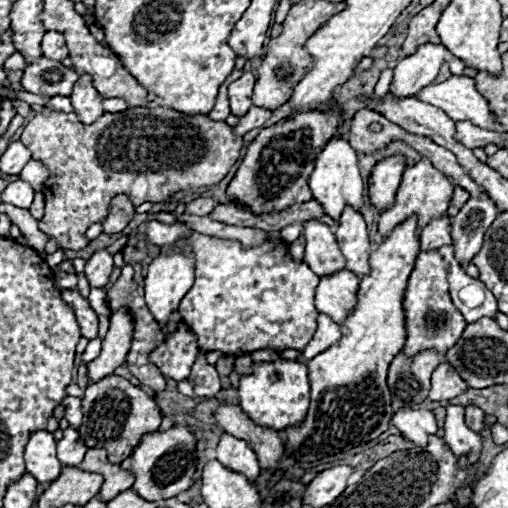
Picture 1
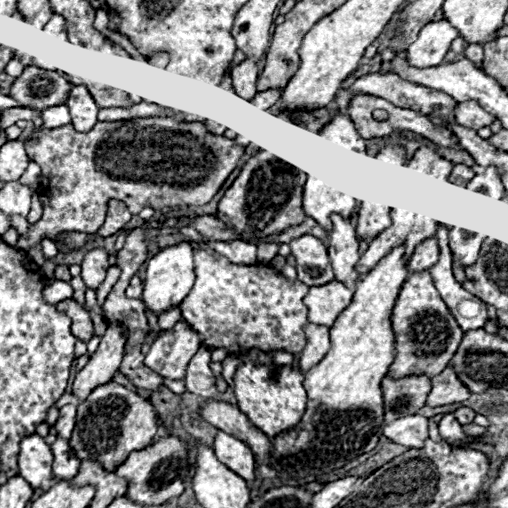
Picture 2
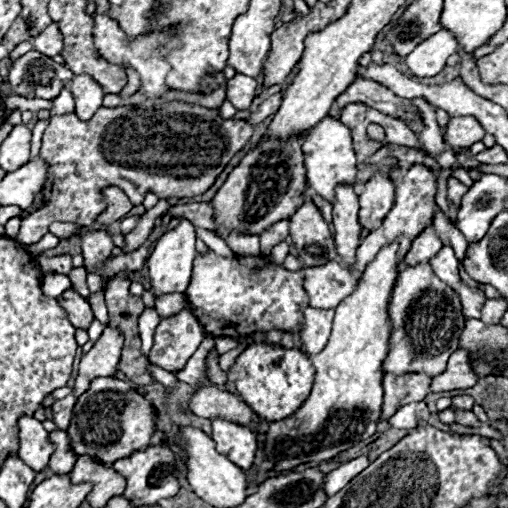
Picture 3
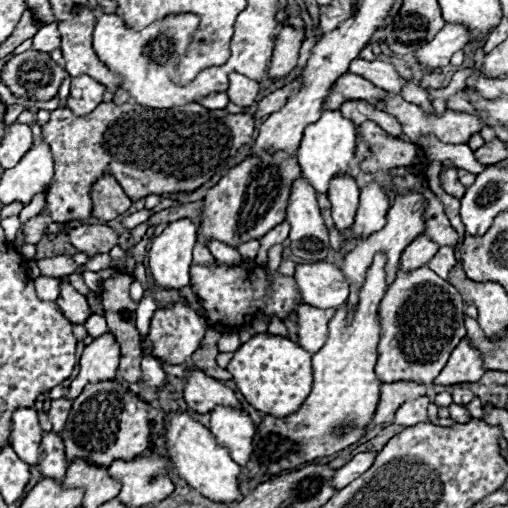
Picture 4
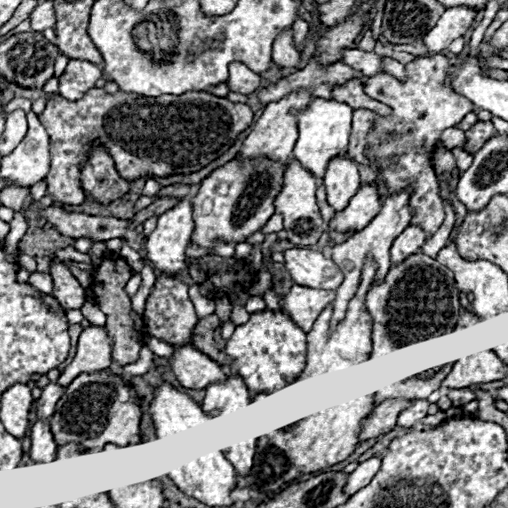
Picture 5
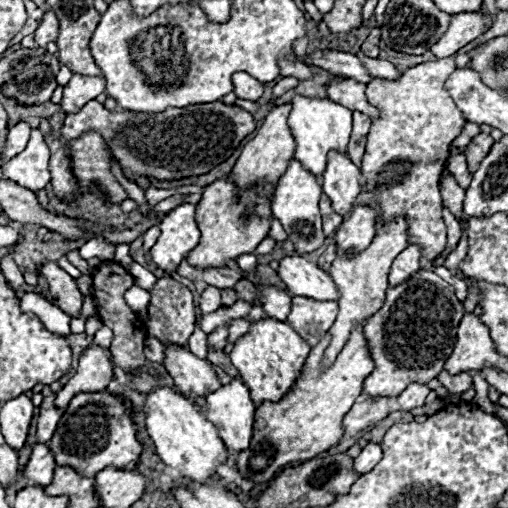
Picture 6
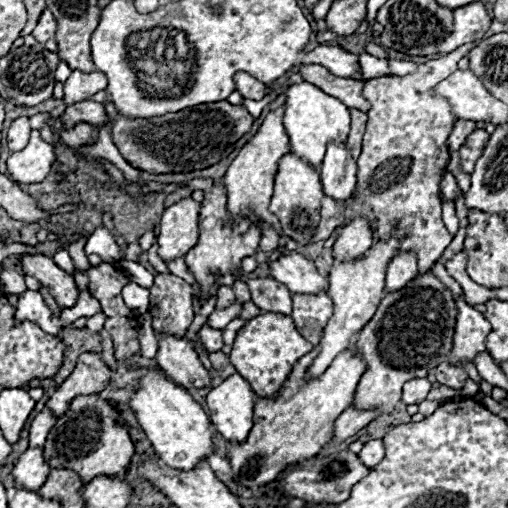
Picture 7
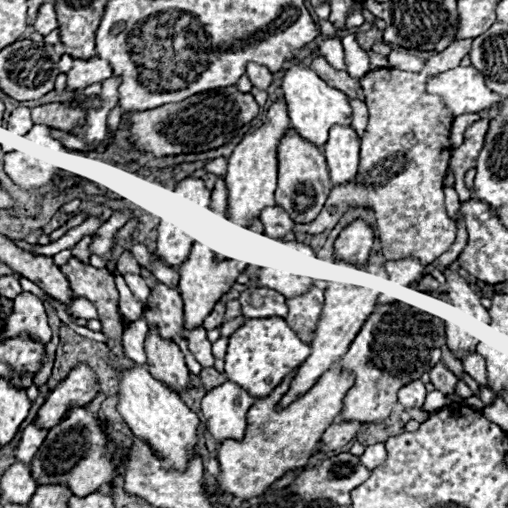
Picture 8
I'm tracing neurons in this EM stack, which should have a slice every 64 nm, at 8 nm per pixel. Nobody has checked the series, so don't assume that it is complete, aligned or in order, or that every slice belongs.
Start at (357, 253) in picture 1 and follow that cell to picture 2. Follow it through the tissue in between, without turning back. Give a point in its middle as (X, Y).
(344, 253)

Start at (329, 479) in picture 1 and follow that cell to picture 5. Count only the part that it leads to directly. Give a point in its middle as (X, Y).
(368, 470)

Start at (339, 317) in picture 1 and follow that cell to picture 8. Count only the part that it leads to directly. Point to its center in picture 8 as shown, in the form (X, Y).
(291, 279)

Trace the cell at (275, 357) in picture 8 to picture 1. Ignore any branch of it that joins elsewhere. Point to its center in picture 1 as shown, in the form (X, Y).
(276, 395)

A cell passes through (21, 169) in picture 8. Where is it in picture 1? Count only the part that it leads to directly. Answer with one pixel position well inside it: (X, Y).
(18, 194)

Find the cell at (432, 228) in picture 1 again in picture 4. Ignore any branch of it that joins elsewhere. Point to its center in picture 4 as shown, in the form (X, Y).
(419, 253)

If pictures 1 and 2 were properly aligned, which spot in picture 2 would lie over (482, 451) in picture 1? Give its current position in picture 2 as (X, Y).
(480, 457)

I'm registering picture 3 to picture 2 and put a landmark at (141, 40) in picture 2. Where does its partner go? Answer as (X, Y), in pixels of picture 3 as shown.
(136, 56)

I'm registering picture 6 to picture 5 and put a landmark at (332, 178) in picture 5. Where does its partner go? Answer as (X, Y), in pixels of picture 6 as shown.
(334, 186)

